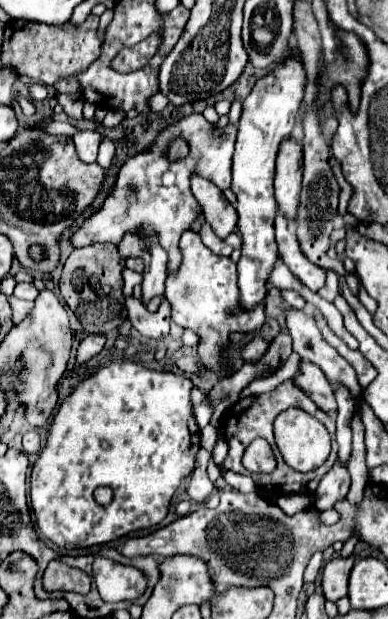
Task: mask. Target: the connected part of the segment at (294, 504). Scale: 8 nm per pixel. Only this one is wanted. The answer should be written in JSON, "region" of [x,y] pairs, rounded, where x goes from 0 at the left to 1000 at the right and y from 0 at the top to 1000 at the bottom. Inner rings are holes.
{"region":[[[732,798],[706,808],[737,830],[763,830],[768,824],[789,824],[799,817],[799,805],[789,798]]]}

